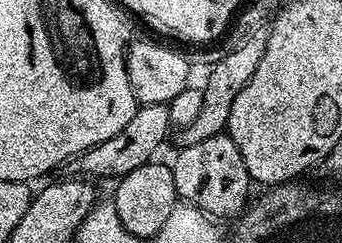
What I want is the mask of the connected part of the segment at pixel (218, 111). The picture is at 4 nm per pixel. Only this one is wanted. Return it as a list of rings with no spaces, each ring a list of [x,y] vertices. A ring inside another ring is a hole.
[[[266,31],[254,32],[252,36],[245,38],[245,42],[241,42],[241,46],[237,46],[237,50],[224,52],[217,63],[210,65],[208,72],[211,73],[208,74],[207,84],[205,83],[203,88],[201,110],[197,110],[195,120],[189,122],[189,126],[178,129],[174,133],[176,145],[179,148],[193,146],[193,142],[205,142],[205,138],[218,136],[226,129],[229,122],[229,110],[233,110],[233,102],[237,102],[237,94],[241,94],[249,78],[253,78],[253,70],[257,70],[257,62],[261,62],[261,54],[265,54],[266,45]]]

